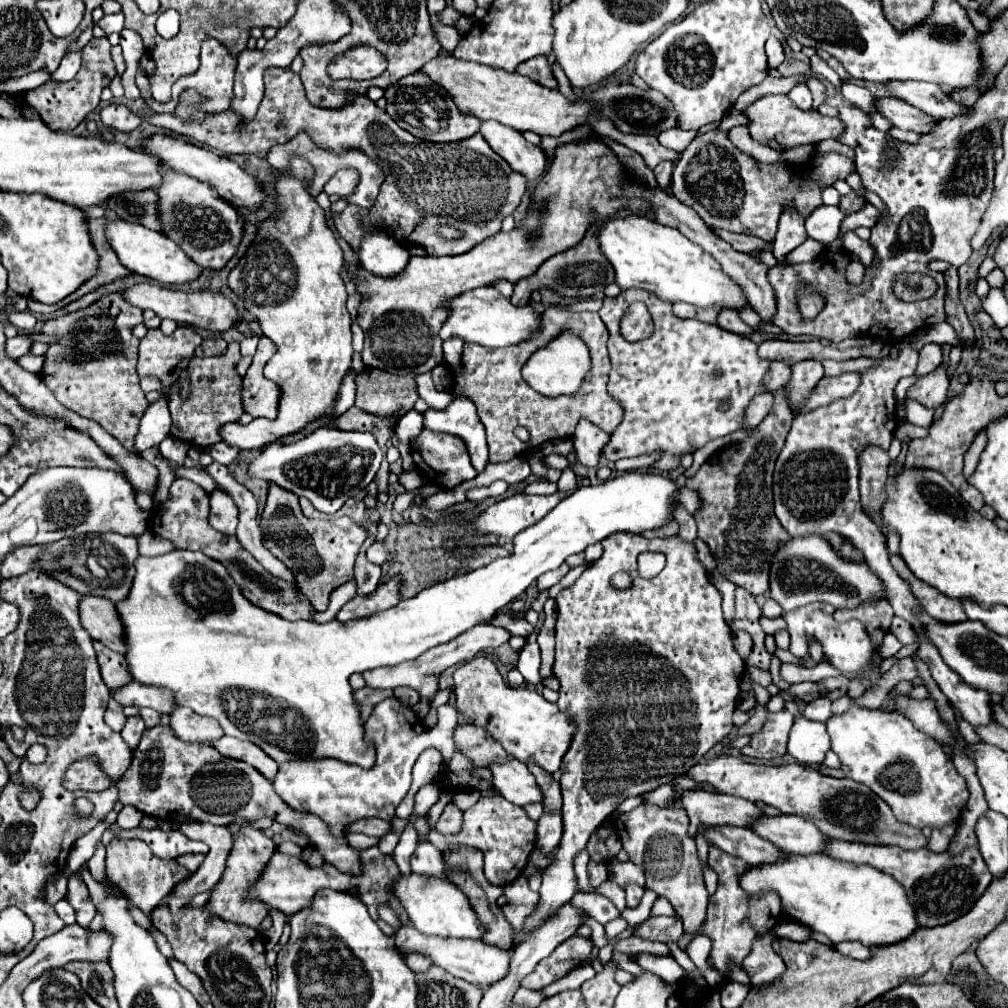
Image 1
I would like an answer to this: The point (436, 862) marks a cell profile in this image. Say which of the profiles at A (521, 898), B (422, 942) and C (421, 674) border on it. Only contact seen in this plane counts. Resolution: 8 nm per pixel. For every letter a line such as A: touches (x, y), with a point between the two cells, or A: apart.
A: apart
B: apart
C: apart

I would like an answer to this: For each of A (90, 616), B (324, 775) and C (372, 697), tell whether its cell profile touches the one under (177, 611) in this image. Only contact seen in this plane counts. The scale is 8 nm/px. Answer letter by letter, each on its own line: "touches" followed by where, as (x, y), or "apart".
A: touches (122, 626)
B: touches (340, 759)
C: touches (358, 707)

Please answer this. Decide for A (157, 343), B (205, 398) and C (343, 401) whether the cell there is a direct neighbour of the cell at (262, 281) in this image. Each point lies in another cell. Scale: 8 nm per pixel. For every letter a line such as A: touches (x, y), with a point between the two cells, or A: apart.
A: apart
B: touches (223, 425)
C: touches (337, 392)

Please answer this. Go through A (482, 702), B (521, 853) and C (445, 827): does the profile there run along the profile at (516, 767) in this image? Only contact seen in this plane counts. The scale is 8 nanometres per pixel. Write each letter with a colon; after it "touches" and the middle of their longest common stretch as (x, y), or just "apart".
A: touches (519, 761)
B: touches (510, 801)
C: apart

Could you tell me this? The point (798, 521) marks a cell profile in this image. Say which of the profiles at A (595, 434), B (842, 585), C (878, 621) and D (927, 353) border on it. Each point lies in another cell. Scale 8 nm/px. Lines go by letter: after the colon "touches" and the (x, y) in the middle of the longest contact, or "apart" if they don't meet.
A: apart
B: touches (876, 577)
C: touches (890, 605)
D: touches (917, 362)

